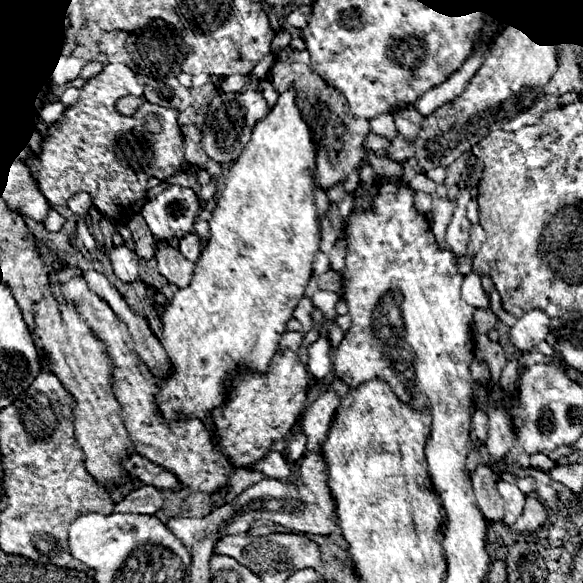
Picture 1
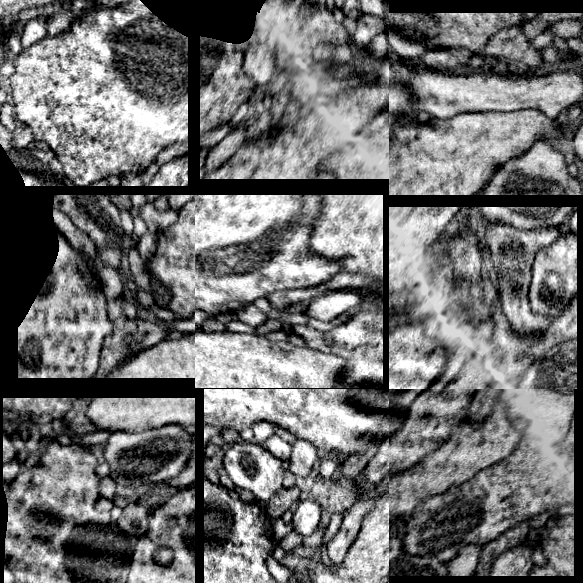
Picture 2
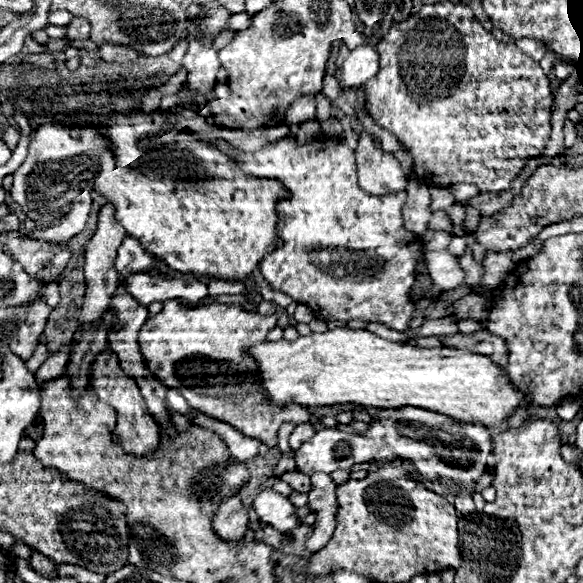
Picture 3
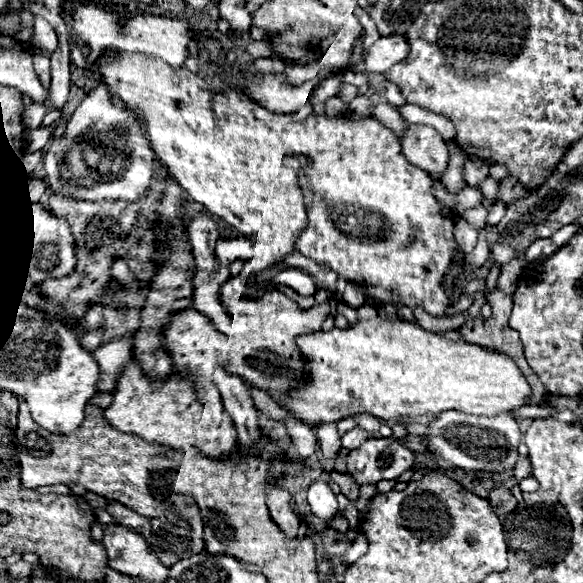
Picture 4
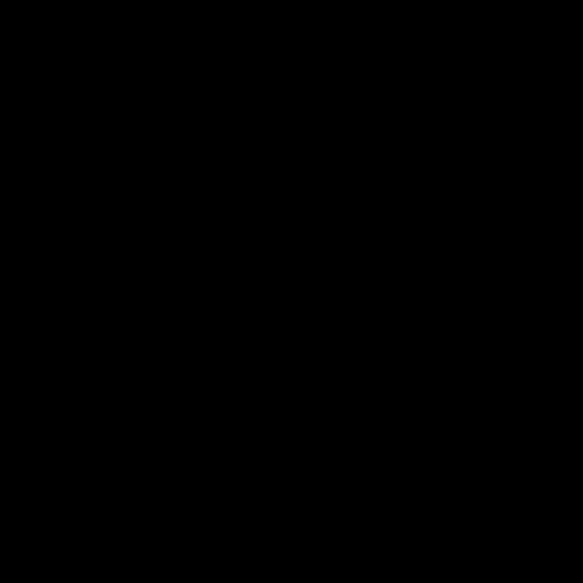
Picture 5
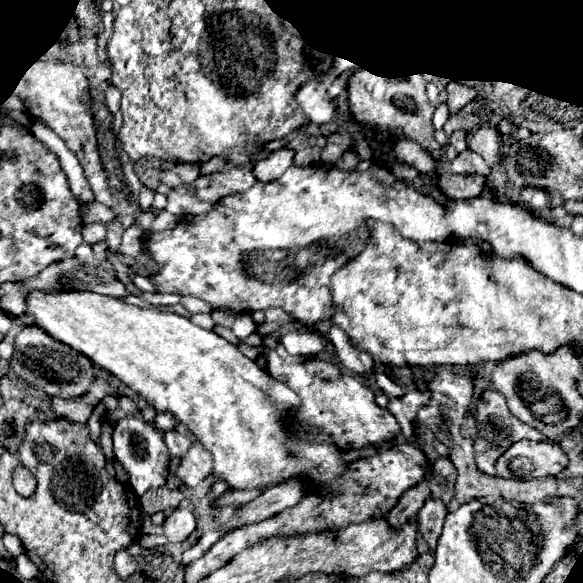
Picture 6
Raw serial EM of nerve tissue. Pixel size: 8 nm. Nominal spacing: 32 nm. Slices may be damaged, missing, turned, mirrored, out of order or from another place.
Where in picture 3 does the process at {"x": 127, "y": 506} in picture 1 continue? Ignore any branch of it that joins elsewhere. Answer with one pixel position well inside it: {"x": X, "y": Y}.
{"x": 53, "y": 367}

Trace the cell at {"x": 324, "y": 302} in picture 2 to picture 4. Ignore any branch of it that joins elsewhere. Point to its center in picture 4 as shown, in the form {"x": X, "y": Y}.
{"x": 303, "y": 286}

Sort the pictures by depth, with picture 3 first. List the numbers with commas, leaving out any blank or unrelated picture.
3, 4, 2, 6, 1

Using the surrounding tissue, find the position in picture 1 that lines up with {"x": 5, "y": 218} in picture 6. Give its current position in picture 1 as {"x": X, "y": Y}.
{"x": 381, "y": 29}

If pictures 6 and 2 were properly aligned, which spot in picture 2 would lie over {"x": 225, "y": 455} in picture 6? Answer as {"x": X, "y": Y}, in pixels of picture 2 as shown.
{"x": 321, "y": 441}

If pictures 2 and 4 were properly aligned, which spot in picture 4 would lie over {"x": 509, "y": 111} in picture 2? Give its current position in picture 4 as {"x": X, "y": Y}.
{"x": 128, "y": 52}

